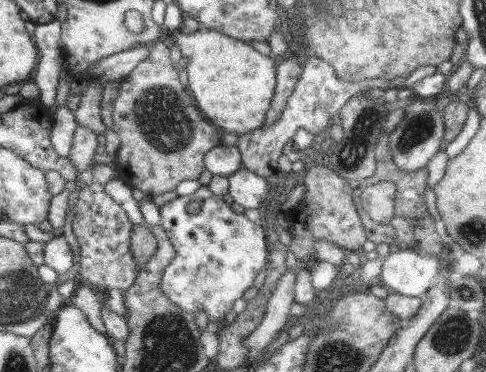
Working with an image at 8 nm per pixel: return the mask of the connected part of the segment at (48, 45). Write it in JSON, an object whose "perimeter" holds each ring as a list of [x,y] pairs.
{"perimeter":[[[57,19],[47,24],[38,24],[33,34],[39,58],[31,80],[35,81],[40,90],[40,102],[50,111],[55,109],[54,103],[63,65],[61,25]]]}

